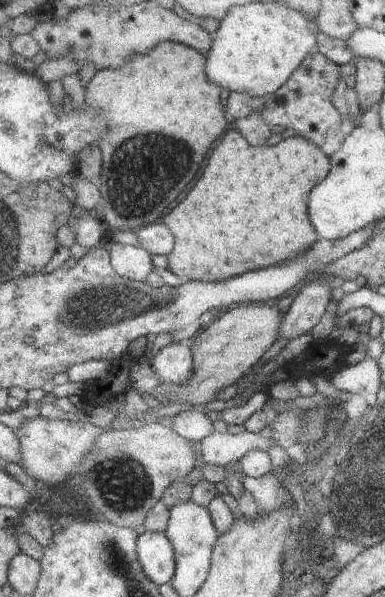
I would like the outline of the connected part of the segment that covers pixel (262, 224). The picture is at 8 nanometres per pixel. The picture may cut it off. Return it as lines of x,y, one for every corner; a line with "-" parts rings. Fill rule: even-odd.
228,129
226,137
224,137
224,139
220,141
220,145
212,151
212,155
210,155
210,159
208,159
208,165
206,165
206,171
204,171
204,175
200,177
198,185
190,191
190,195
186,197
186,201
182,201
182,205
178,205
178,209
170,211
170,213
166,215
166,219
164,219
166,225
172,229
172,233
174,233
176,239
178,239
174,251
167,256
168,269
186,281
223,282
228,281
228,279
240,277
244,275
244,273
278,267
278,265
284,265
286,261
294,261
296,257
302,257
304,253
308,253
310,249
322,239
310,219
309,201
310,193
313,192
314,187
320,185
320,182
324,181
326,177
330,175
330,168
331,157
328,157
328,155
322,151
321,147
310,143
306,138
295,135
283,139
273,146
256,147
250,145
250,142
246,141
244,135
238,130

